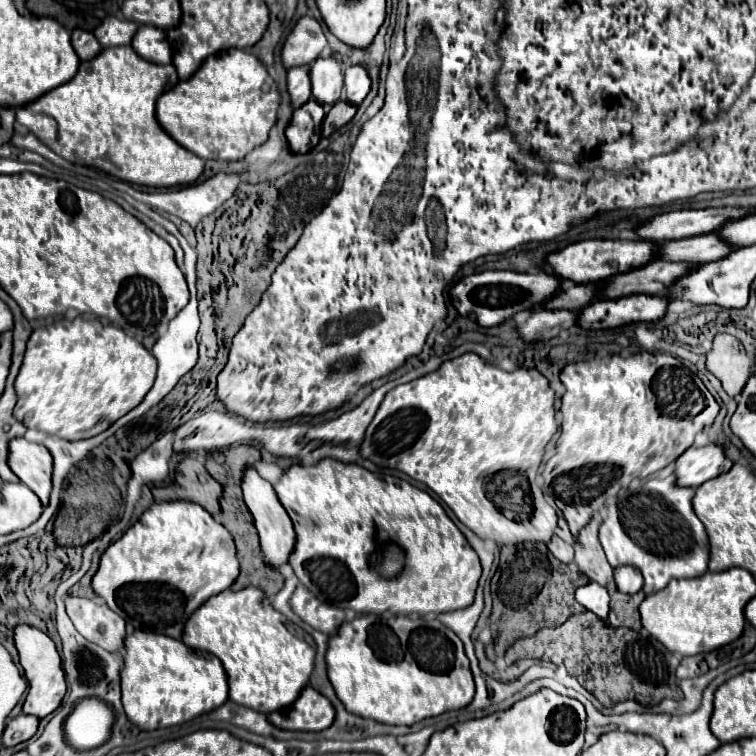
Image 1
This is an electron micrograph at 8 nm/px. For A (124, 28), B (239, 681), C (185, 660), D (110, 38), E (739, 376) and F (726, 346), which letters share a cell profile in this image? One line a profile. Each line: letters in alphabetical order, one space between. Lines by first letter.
A D
B
C
E F

